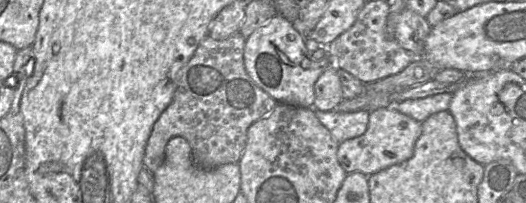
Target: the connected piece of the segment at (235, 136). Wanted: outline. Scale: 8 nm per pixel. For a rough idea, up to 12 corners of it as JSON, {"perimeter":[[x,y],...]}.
{"perimeter":[[208,35],[179,73],[143,157],[175,136],[201,168],[239,162],[278,103],[247,74],[245,38]]}

